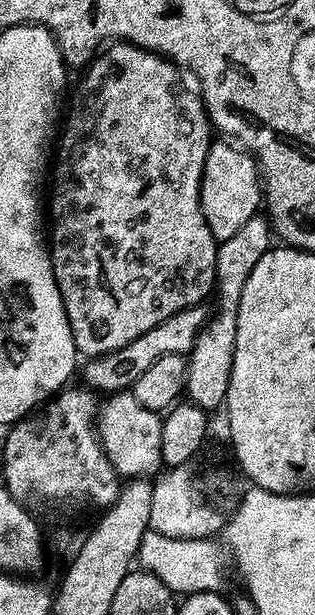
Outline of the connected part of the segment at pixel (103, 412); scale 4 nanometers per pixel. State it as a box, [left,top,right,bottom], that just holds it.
[96,391,163,478]

